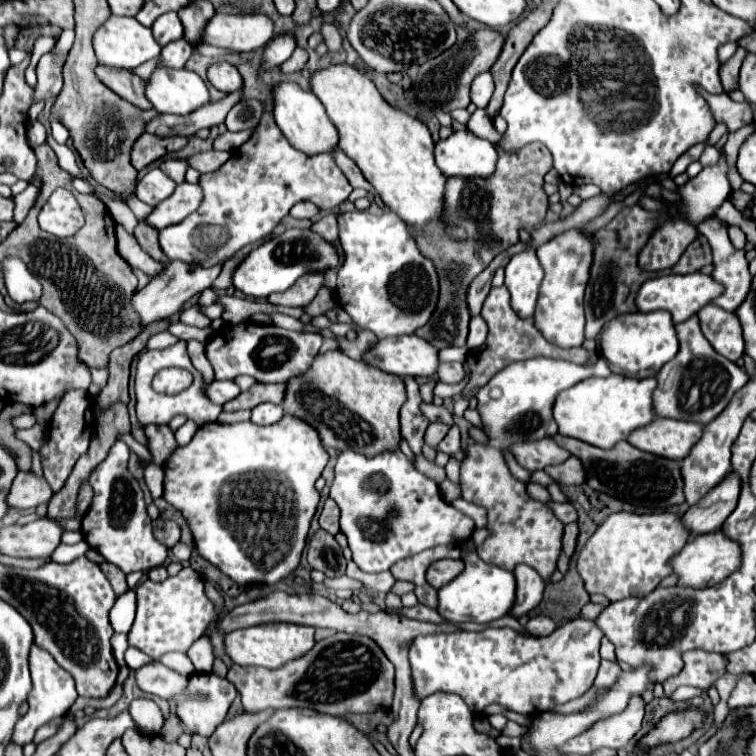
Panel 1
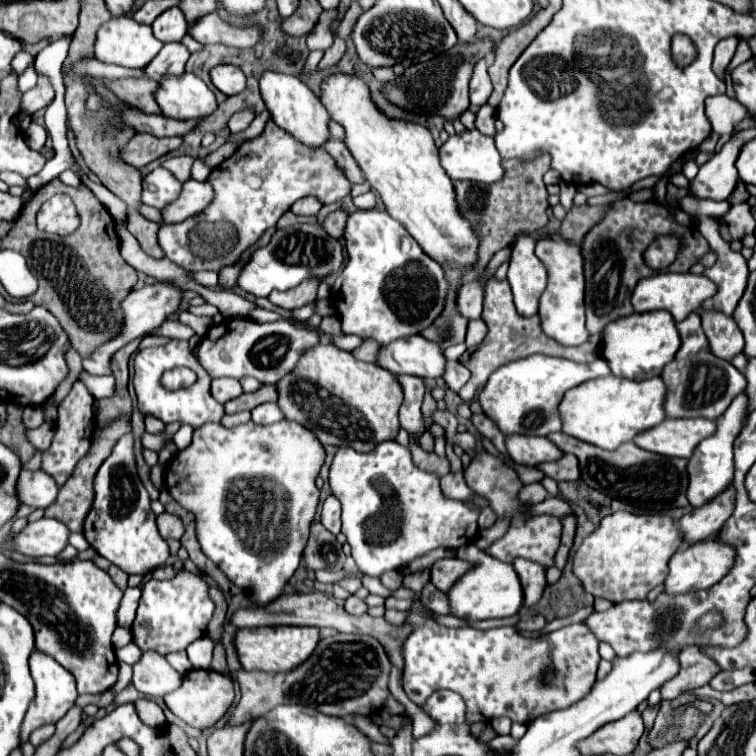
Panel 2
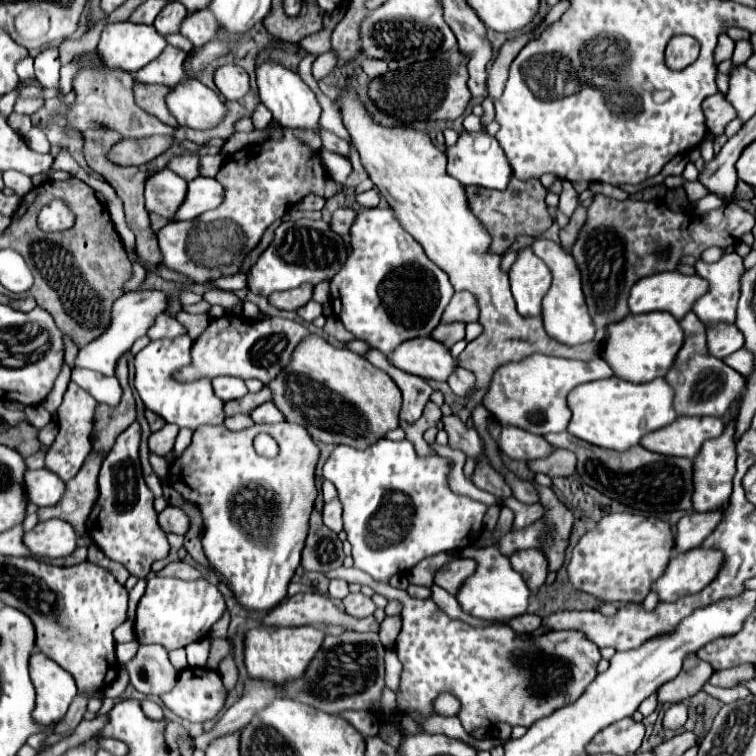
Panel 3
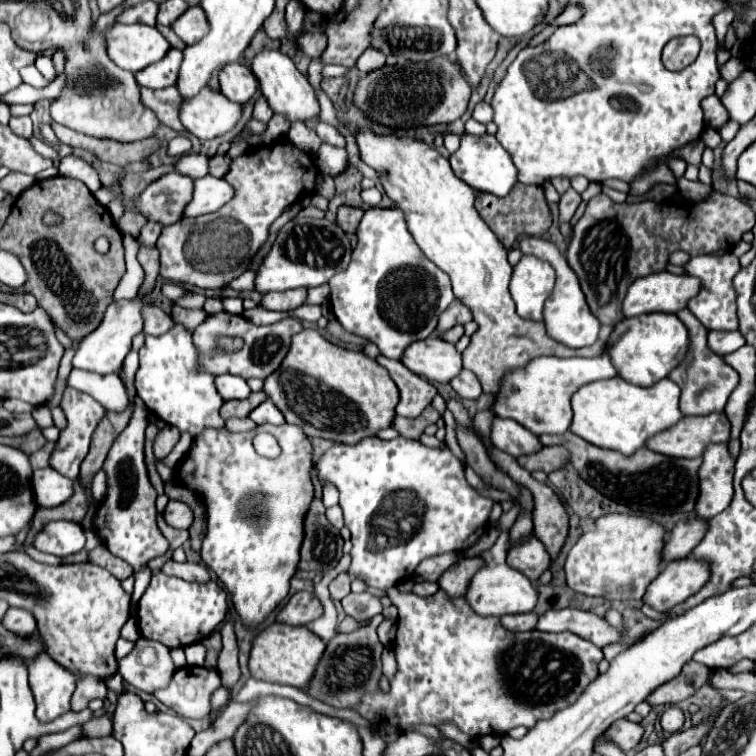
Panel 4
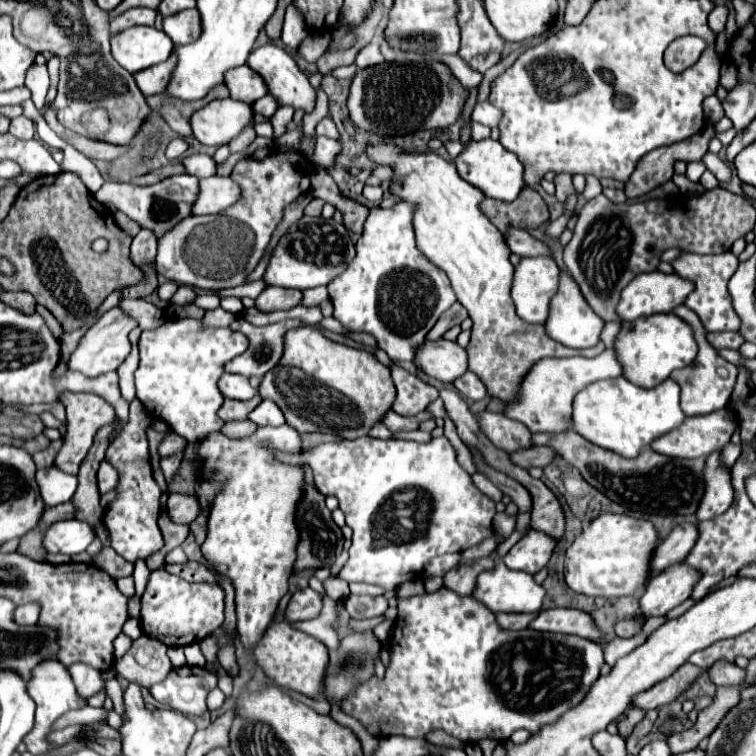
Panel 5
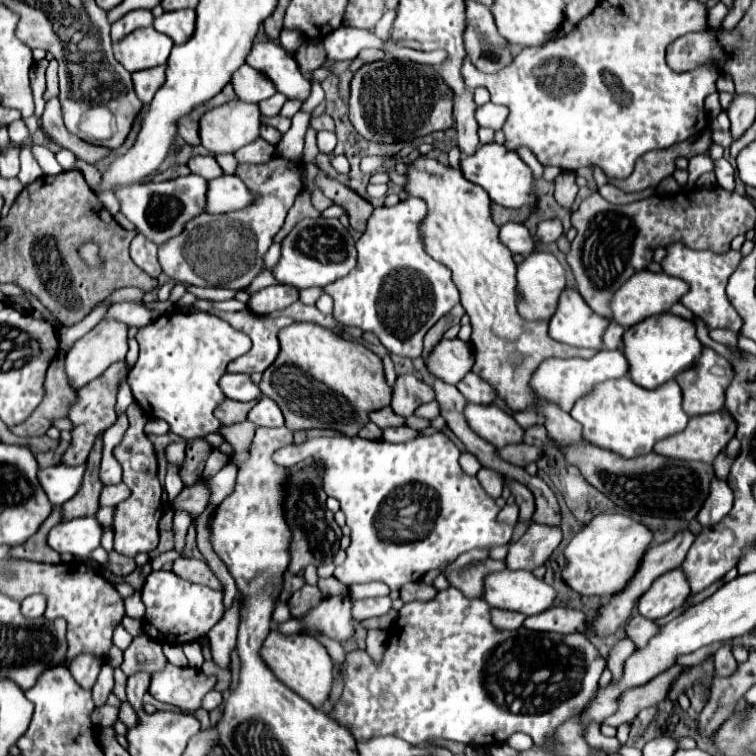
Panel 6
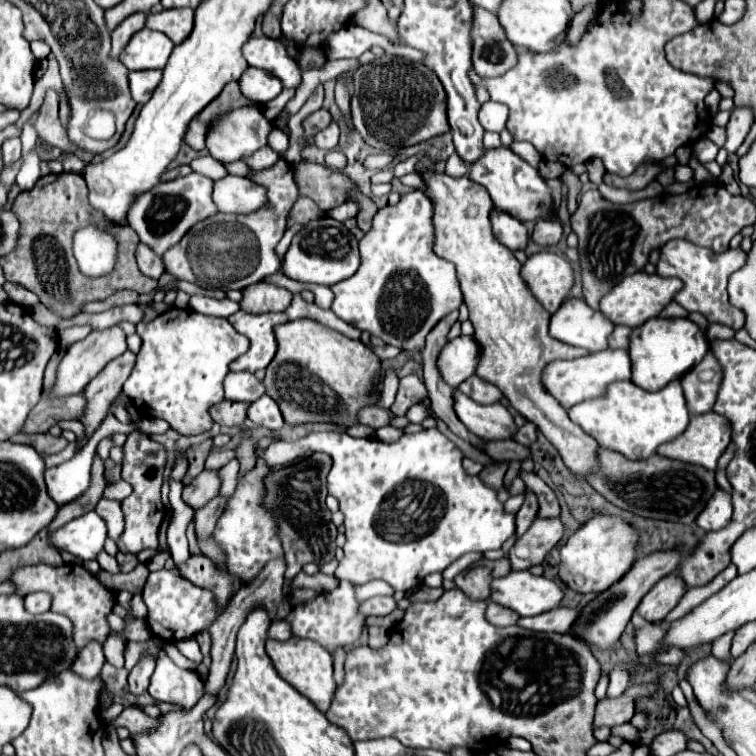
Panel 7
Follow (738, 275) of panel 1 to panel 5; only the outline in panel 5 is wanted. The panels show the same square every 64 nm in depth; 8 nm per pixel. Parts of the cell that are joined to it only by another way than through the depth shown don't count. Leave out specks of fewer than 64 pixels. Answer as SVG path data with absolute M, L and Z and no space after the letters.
M724 252L724 254L716 254L716 256L700 256L700 254L682 254L676 262L672 262L674 270L678 276L688 278L696 284L694 292L688 296L686 306L690 310L694 310L700 318L700 322L704 324L704 328L708 332L712 330L738 330L740 328L740 318L732 308L732 300L728 294L728 280L732 278L732 274L738 268L738 258L732 252Z

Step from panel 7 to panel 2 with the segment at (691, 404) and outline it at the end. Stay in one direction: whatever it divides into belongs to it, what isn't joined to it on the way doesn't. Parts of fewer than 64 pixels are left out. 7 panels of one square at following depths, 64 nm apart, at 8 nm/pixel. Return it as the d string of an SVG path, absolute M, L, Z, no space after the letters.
M696 312L690 314L686 320L678 322L676 328L680 332L682 346L676 358L668 362L664 366L664 372L660 374L666 386L664 410L668 412L668 418L716 420L730 406L730 400L734 400L740 392L746 390L746 378L730 362L720 360L718 356L712 356L706 334L700 326L700 316Z

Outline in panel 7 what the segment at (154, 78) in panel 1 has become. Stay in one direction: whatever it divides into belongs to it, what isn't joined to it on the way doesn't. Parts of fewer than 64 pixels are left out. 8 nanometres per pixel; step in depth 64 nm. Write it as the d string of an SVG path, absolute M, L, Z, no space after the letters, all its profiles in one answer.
M236 108L236 112L228 112L224 120L212 124L206 148L220 162L242 160L268 144L266 136L270 130L272 124L264 118L260 108Z

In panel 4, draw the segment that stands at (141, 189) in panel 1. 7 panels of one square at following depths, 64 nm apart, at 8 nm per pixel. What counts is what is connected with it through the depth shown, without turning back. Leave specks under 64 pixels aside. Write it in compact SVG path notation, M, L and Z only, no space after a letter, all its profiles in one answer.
M168 172L154 180L138 198L136 208L148 218L170 226L182 218L192 198L192 180L178 172Z

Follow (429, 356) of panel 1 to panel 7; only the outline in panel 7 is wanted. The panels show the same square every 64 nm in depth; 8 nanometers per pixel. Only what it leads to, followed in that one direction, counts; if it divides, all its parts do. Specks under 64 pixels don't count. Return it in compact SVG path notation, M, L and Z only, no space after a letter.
M458 336L456 340L450 340L442 352L440 360L436 362L440 368L440 374L450 386L458 386L466 378L470 378L476 372L478 366L480 348L474 342L472 336Z

